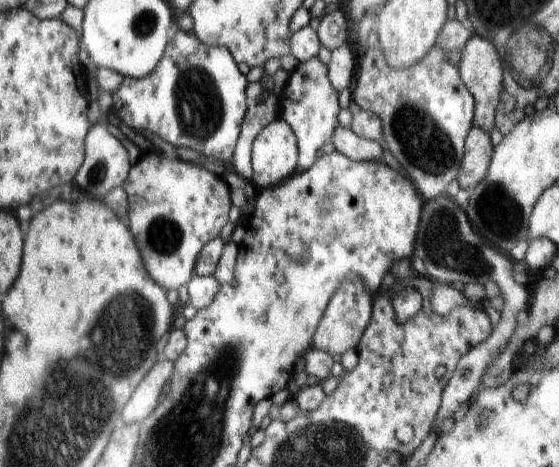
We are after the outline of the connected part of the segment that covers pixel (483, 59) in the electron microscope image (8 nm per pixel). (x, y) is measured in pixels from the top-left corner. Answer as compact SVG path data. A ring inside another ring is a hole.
M475 33L466 42L460 65L457 68L464 85L468 88L476 103L473 127L480 127L484 131L491 132L495 127L495 113L500 103L503 86L503 67L500 64L498 51L496 51L493 43L482 39Z

